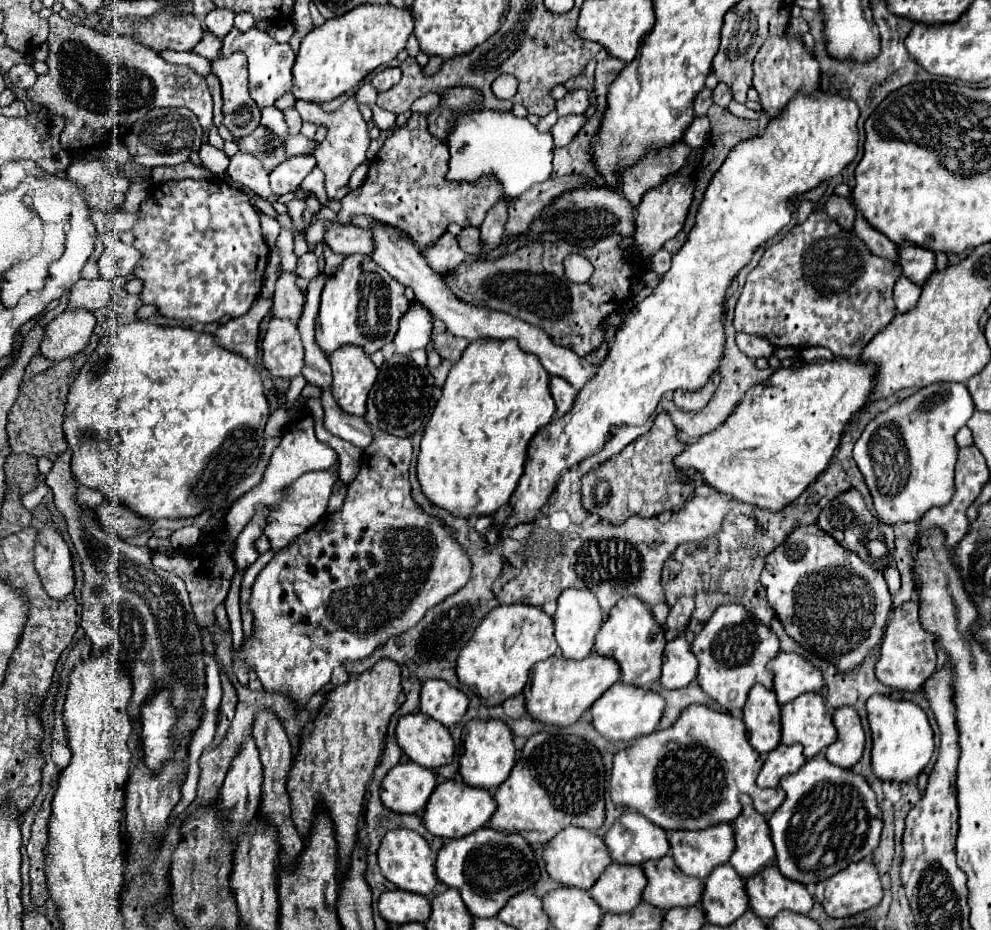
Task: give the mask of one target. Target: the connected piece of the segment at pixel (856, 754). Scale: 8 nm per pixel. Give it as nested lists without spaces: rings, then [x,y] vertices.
[[[839,708],[833,714],[833,724],[837,728],[837,742],[827,748],[827,760],[841,768],[851,768],[863,754],[865,734],[861,728],[859,714],[853,708]]]

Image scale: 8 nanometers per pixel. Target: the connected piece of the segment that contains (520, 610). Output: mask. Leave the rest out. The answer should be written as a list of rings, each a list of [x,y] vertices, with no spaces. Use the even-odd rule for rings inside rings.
[[[523,602],[503,604],[493,608],[483,618],[473,638],[459,652],[457,678],[475,690],[483,700],[507,700],[521,694],[523,686],[527,684],[529,670],[555,652],[557,644],[553,636],[553,618],[549,614],[545,614],[539,606],[529,606]]]

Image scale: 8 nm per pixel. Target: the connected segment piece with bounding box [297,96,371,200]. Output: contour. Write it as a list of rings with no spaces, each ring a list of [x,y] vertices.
[[[351,96],[333,114],[323,112],[323,108],[319,104],[311,104],[311,102],[299,102],[297,110],[299,110],[303,120],[307,120],[307,122],[311,122],[315,126],[327,126],[327,138],[317,148],[315,158],[317,158],[317,166],[325,172],[325,190],[327,190],[329,200],[331,198],[333,200],[343,200],[347,196],[347,192],[349,192],[349,178],[351,178],[353,170],[367,160],[365,152],[367,152],[369,142],[371,142],[369,132],[367,132],[367,122],[363,120],[355,98]]]

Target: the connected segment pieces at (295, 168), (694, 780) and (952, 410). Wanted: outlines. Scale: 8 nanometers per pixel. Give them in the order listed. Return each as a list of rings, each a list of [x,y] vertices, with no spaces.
[[[291,156],[287,158],[283,164],[279,164],[271,174],[271,188],[275,192],[275,196],[279,194],[287,194],[287,192],[295,192],[299,188],[299,184],[303,182],[303,178],[315,168],[315,158],[313,156]]]
[[[693,704],[683,710],[679,720],[671,728],[641,736],[629,748],[615,754],[611,774],[611,798],[615,804],[643,814],[647,820],[667,830],[701,830],[711,824],[733,822],[741,812],[741,794],[751,796],[757,812],[773,814],[785,800],[785,792],[779,786],[759,788],[755,784],[761,764],[763,760],[759,752],[755,752],[755,748],[751,748],[747,740],[743,720],[731,716],[729,712],[719,712],[707,704]]]
[[[939,382],[917,390],[877,414],[853,448],[879,520],[885,524],[917,522],[933,506],[945,506],[953,496],[953,468],[957,460],[955,434],[975,412],[965,384]]]

